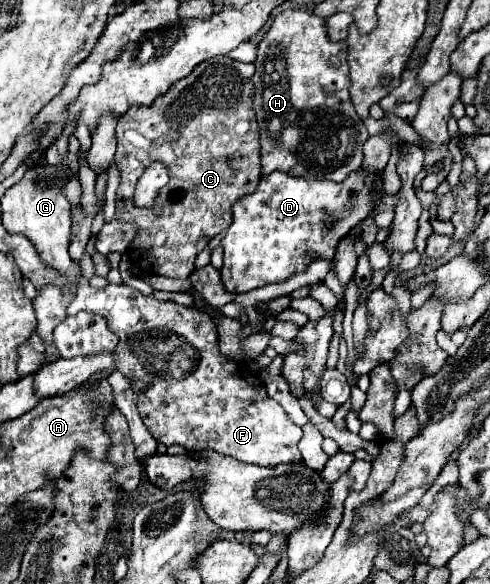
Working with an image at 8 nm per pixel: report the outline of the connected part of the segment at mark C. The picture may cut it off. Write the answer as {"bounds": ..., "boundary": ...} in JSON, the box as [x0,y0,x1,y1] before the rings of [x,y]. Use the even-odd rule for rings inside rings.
{"bounds":[116,56,260,280],"boundary":[[[218,56],[198,64],[190,76],[172,84],[172,88],[152,106],[130,108],[130,112],[118,120],[116,164],[120,168],[120,186],[116,192],[116,218],[122,222],[134,222],[138,226],[138,234],[130,242],[128,256],[132,266],[142,274],[182,280],[188,278],[194,270],[196,256],[216,234],[224,232],[232,224],[232,206],[256,190],[260,182],[260,144],[256,114],[252,110],[252,76],[254,64]],[[152,162],[162,162],[168,168],[170,182],[158,192],[152,208],[138,208],[132,202],[134,188],[142,172]]]}

